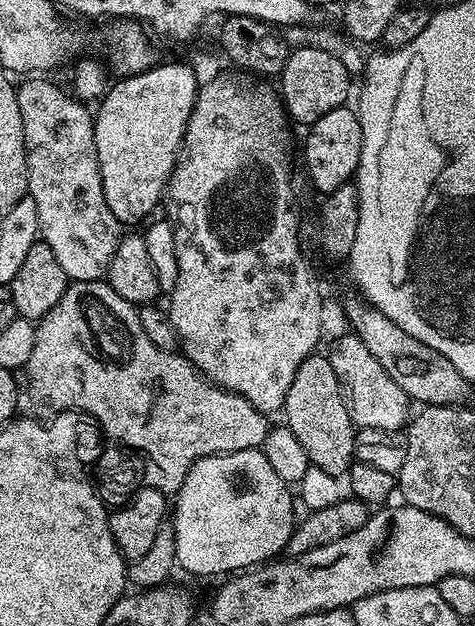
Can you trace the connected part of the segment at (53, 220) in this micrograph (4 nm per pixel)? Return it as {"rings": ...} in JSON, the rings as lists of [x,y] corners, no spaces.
{"rings":[[[29,78],[25,85],[17,88],[19,114],[23,118],[25,135],[25,165],[29,179],[28,195],[33,200],[33,211],[39,214],[40,239],[55,254],[63,274],[70,281],[100,280],[108,273],[109,263],[119,246],[123,235],[123,226],[111,214],[107,198],[103,198],[103,182],[99,170],[99,158],[95,150],[93,133],[94,113],[89,112],[82,101],[67,94],[49,78]]]}

